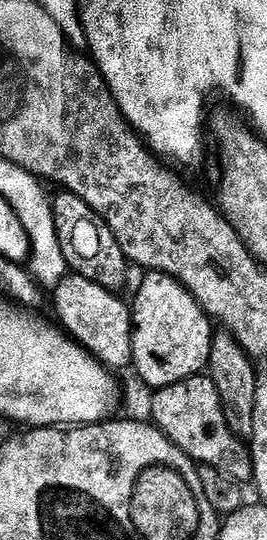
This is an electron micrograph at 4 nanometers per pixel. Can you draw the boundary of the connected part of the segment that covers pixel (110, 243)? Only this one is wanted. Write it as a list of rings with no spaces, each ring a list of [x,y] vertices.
[[[64,190],[59,194],[61,196],[54,200],[56,230],[67,267],[75,275],[90,278],[90,282],[98,282],[98,286],[106,290],[117,294],[123,293],[130,265],[124,257],[119,242],[114,238],[110,226],[73,192]]]

